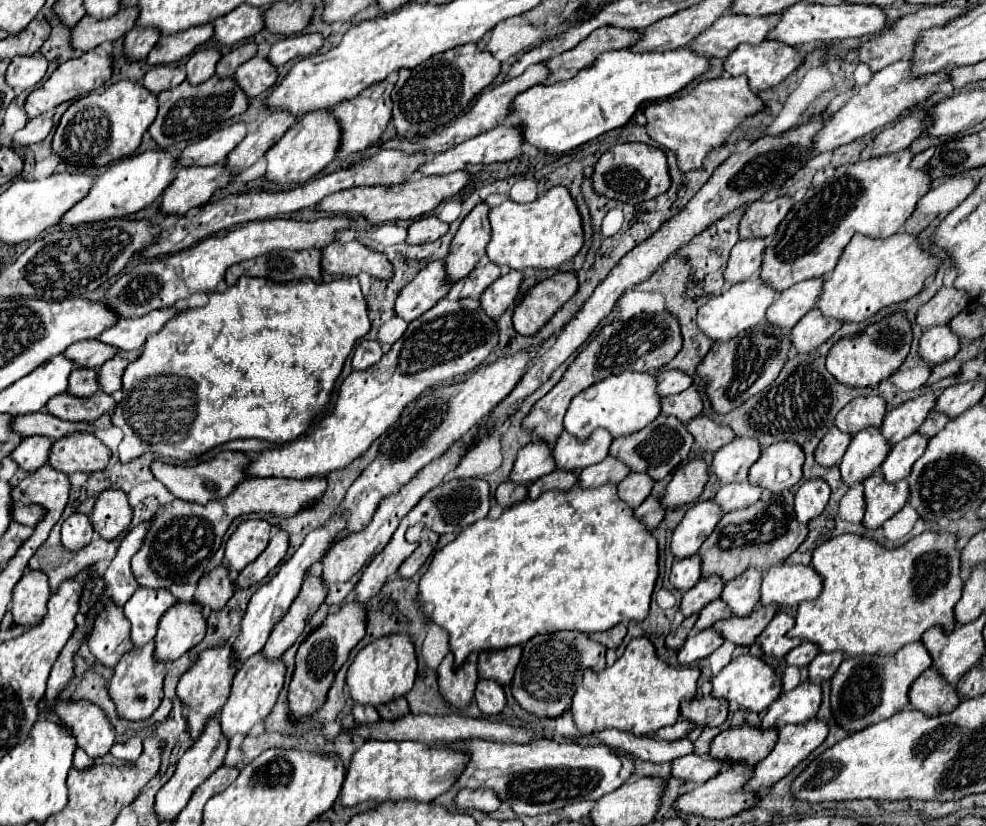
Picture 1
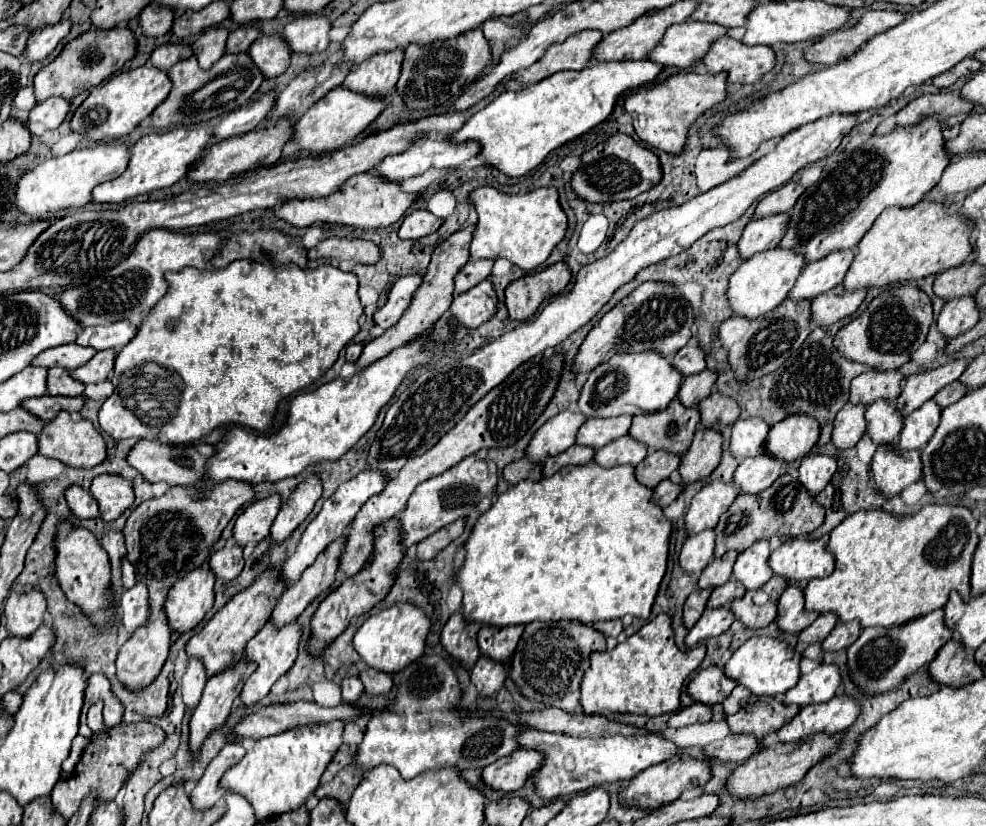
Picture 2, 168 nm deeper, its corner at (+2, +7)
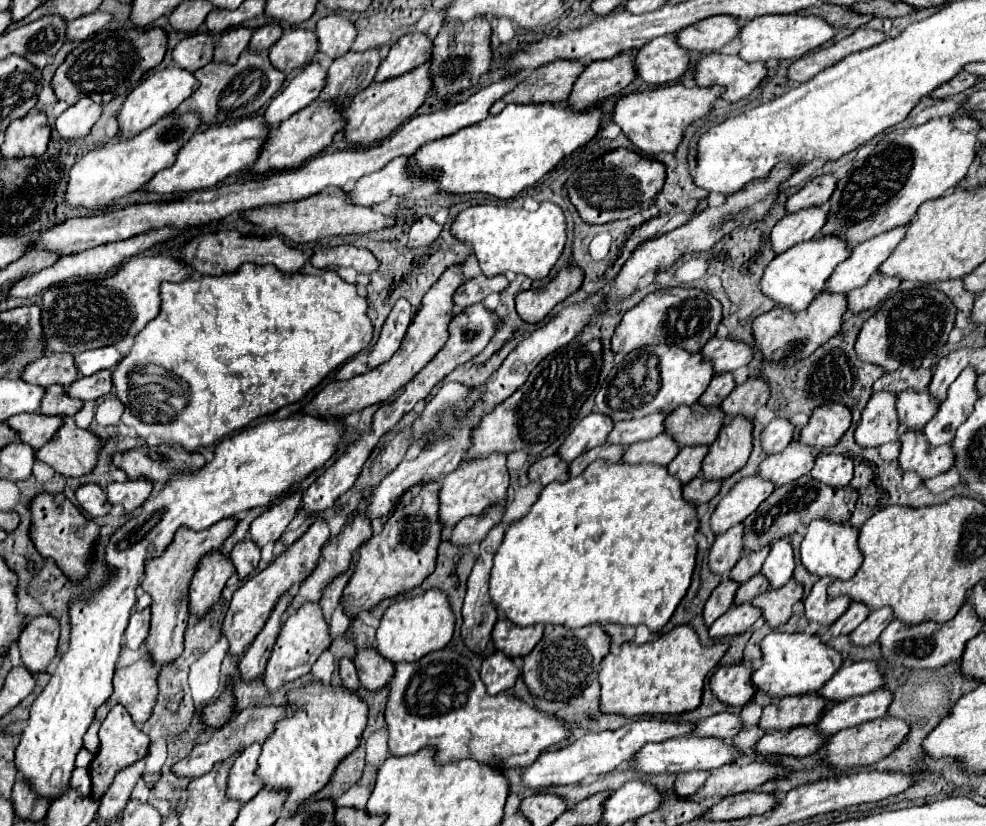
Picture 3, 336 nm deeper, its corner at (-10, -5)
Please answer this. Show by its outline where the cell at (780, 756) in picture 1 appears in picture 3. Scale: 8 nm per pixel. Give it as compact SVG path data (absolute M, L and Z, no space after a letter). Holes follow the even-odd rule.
M876 690L870 694L854 696L830 708L816 724L816 728L822 734L830 736L834 732L840 732L842 728L852 728L876 718L884 718L888 712L888 706L892 704L892 696L894 694L890 690Z

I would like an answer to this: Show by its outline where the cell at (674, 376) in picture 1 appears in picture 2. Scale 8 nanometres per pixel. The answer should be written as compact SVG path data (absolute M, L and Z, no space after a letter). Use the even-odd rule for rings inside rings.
M690 342L690 344L686 344L682 350L676 352L676 356L672 358L672 366L674 366L682 376L698 374L700 370L706 368L704 352L700 350L700 346L698 346L696 342Z

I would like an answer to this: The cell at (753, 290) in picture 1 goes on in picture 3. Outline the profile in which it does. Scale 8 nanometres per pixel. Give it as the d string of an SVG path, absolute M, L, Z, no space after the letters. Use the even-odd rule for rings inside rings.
M814 236L808 242L800 242L792 248L788 248L786 252L778 254L768 268L764 270L762 276L762 292L776 300L778 306L788 306L792 310L804 310L808 308L808 304L812 302L812 298L816 294L820 294L826 286L826 280L832 276L834 268L844 262L848 256L852 254L852 248L840 238L840 236Z

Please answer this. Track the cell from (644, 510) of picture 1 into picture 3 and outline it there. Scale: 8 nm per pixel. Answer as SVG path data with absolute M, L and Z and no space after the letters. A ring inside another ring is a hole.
M698 474L694 480L690 480L684 486L684 498L688 502L696 502L696 504L704 504L708 500L712 500L720 490L720 482L718 480L706 480L702 474Z

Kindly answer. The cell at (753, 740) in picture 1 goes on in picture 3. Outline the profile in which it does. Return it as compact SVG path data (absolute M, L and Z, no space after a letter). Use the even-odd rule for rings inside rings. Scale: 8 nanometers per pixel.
M818 692L788 696L776 704L770 704L762 710L762 718L758 726L764 730L788 730L794 726L810 726L824 716L836 702L822 698Z

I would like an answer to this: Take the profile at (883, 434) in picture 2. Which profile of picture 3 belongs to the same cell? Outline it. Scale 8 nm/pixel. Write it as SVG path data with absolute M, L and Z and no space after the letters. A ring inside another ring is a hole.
M908 388L898 394L896 408L898 408L900 424L904 424L910 430L920 430L936 414L938 400L934 400L934 396L930 396L928 390Z

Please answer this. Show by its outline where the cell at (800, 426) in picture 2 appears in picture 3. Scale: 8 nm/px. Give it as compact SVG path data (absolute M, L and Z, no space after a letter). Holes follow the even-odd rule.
M826 404L818 406L810 422L800 430L800 442L814 446L818 452L830 446L836 446L838 440L852 424L850 408L842 404Z

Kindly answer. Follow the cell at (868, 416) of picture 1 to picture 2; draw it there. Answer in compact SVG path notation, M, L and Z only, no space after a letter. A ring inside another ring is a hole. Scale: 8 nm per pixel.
M868 372L850 384L850 404L872 404L876 400L894 400L902 388L900 372Z

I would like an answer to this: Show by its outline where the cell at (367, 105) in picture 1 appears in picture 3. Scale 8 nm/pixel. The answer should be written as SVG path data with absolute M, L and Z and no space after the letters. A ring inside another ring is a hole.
M422 32L400 36L392 44L388 56L382 60L374 80L376 82L390 80L428 62L432 58L432 44L434 42L428 38L428 34L422 34Z

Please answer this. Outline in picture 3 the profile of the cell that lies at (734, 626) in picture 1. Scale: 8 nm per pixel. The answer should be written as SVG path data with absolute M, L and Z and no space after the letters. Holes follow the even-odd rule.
M792 578L784 586L772 588L756 596L752 604L762 608L762 616L772 628L778 628L792 616L792 606L802 600L802 592L804 592L804 586Z

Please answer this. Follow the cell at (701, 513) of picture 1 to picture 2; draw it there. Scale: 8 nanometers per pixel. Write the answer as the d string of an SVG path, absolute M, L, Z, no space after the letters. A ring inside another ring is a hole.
M710 482L694 498L686 512L686 532L698 534L702 530L714 528L718 518L730 508L740 490L734 484Z

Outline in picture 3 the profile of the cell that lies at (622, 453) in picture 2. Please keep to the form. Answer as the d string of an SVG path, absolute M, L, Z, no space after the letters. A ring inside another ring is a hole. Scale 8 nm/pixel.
M666 432L658 434L652 440L644 440L644 442L636 442L632 446L626 448L624 452L624 462L626 464L660 464L660 466L668 466L672 458L676 458L676 454L680 452L678 442L668 436Z

